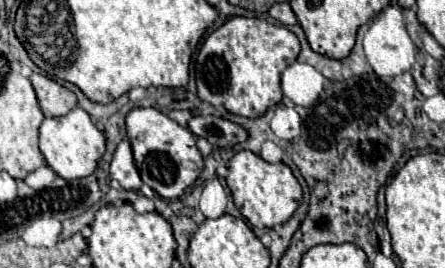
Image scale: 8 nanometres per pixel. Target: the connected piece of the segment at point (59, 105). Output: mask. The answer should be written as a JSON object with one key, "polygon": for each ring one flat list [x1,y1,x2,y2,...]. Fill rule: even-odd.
{"polygon":[[32,73,30,81,38,95,40,109,46,117,60,117,76,107,76,95,58,81,40,73]]}

